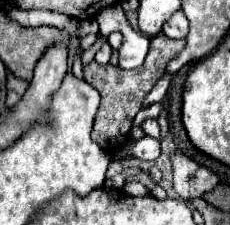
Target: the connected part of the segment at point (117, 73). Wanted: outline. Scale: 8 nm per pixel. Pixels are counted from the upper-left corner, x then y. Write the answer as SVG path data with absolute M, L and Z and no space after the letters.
M156 35L150 39L150 53L146 57L146 63L138 69L126 71L114 65L98 65L98 63L88 63L84 67L84 79L102 95L102 103L96 115L96 121L92 130L92 139L108 153L116 153L124 147L124 143L130 139L130 129L132 129L132 119L134 115L142 109L144 97L150 93L150 89L156 85L156 81L164 75L166 65L170 59L174 59L176 53L184 49L184 39L176 41L166 35Z

